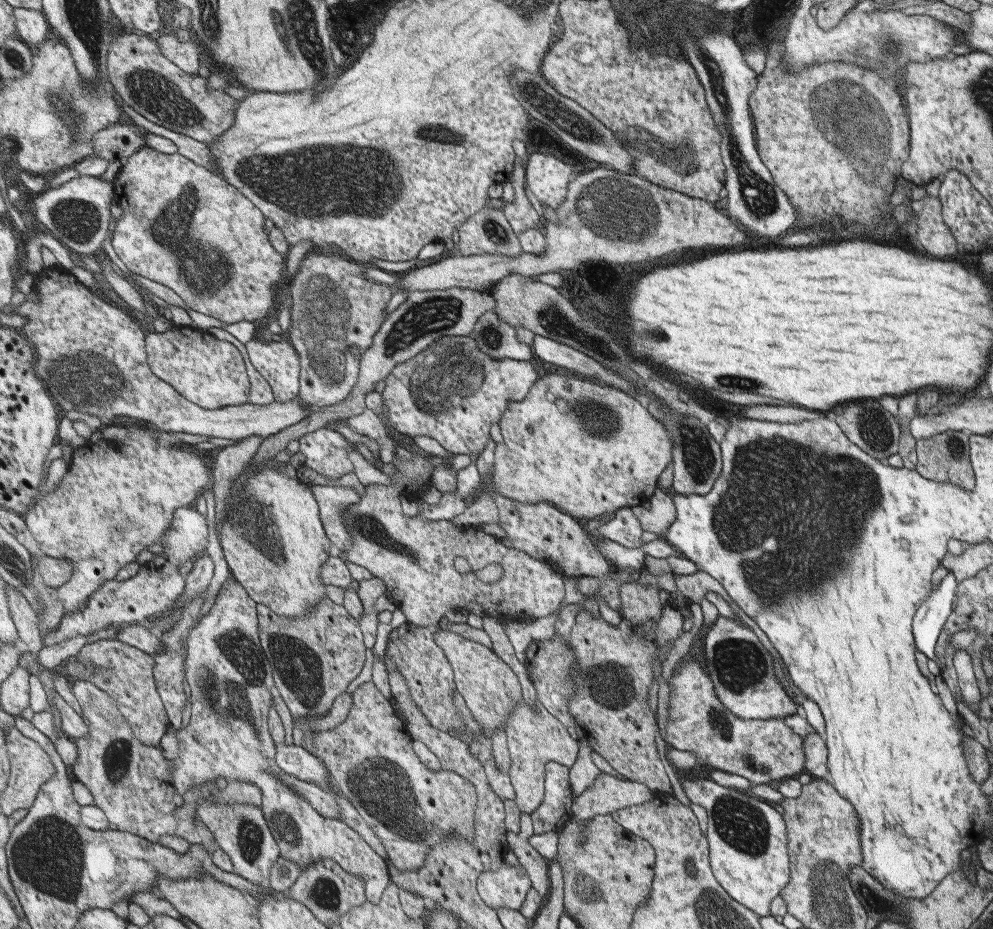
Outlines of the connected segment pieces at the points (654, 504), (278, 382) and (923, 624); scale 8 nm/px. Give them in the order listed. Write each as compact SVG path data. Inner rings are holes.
M658 489L652 497L649 497L649 502L650 508L643 508L639 504L631 508L632 513L636 515L643 531L656 535L667 532L667 529L676 521L673 499Z
M288 336L276 342L255 338L245 344L250 361L268 381L277 402L290 402L301 396L302 357Z
M948 572L939 586L933 587L929 597L915 614L913 635L916 639L917 650L928 658L937 659L934 655L938 637L952 612L952 602L955 600L957 580L952 572Z

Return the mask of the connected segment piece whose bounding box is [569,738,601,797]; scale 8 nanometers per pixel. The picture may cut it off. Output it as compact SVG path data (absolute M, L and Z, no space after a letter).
M582 738L579 741L580 754L576 762L569 767L569 778L574 797L582 794L601 774L601 770L592 761L592 752L595 750L590 746L589 740Z

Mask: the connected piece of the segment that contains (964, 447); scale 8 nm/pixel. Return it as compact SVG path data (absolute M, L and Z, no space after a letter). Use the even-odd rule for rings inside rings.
M944 431L930 438L916 439L917 471L928 479L936 481L952 481L961 486L964 491L972 491L977 486L971 448L969 447L970 434L963 431Z

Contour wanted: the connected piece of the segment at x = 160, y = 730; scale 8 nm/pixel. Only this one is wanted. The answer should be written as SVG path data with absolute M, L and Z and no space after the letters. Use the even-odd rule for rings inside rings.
M103 639L87 645L79 652L75 660L80 660L88 666L90 664L100 666L100 670L102 670L100 676L91 676L90 680L114 697L122 714L132 724L135 736L144 744L159 747L172 722L157 685L155 655L148 654L145 650L131 646L119 639ZM120 678L124 678L124 682Z

